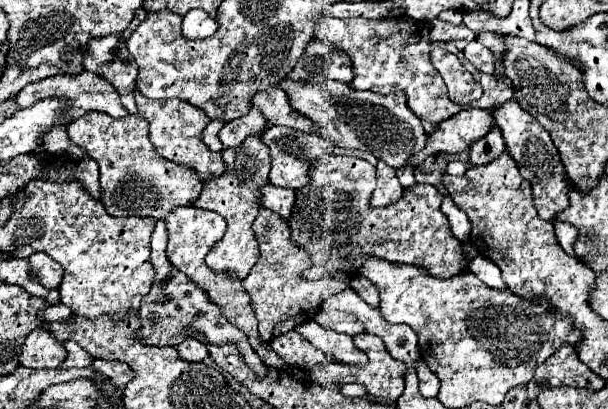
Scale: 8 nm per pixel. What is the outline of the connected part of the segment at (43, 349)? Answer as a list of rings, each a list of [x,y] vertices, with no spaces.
[[[35,329],[23,343],[21,365],[31,369],[57,369],[67,359],[63,343],[47,329]]]

